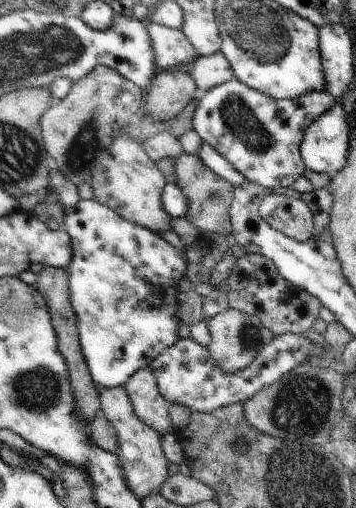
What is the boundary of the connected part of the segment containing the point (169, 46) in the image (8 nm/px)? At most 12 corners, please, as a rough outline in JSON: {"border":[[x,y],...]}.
{"border":[[146,22],[155,66],[190,67],[197,59],[181,30]]}

